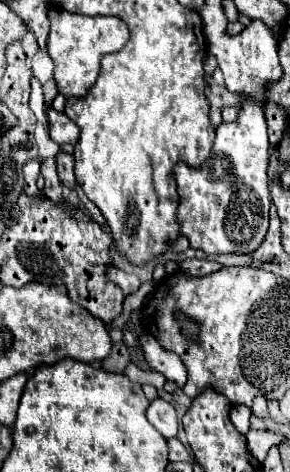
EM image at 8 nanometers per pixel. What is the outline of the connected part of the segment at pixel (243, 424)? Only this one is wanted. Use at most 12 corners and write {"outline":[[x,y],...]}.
{"outline":[[232,406],[230,420],[246,434],[250,430],[250,408]]}

